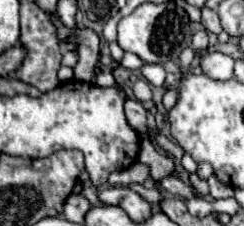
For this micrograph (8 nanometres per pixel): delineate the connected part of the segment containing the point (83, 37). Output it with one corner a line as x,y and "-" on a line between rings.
73,27
67,43
75,45
77,65
73,67
75,79
95,83
95,65
99,61
99,35
89,27

